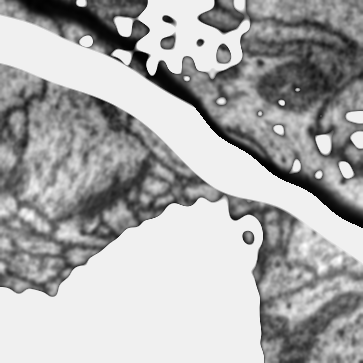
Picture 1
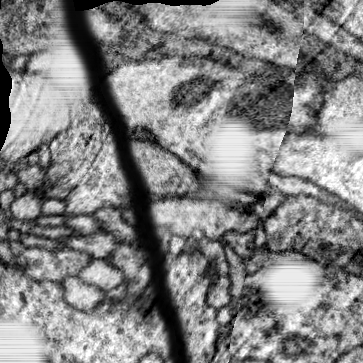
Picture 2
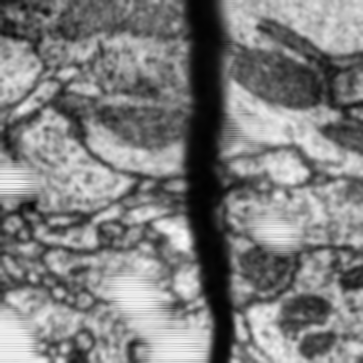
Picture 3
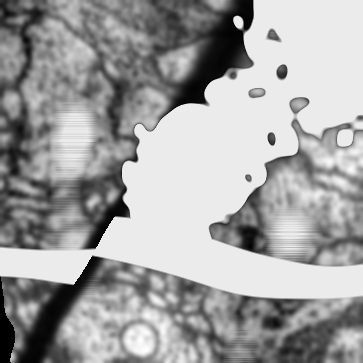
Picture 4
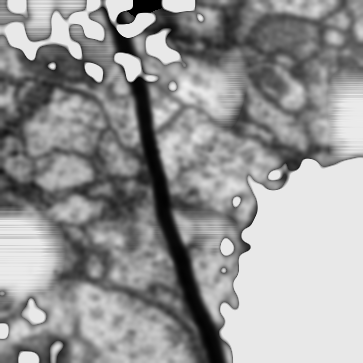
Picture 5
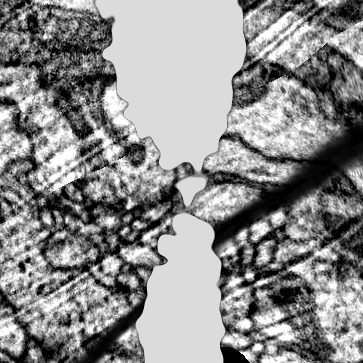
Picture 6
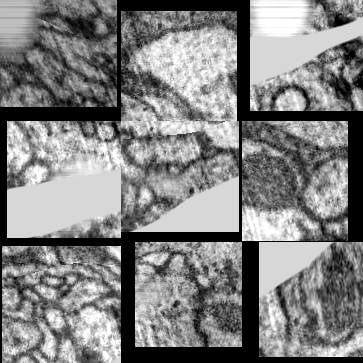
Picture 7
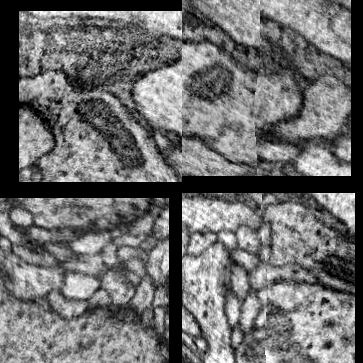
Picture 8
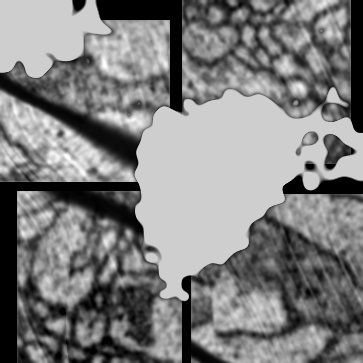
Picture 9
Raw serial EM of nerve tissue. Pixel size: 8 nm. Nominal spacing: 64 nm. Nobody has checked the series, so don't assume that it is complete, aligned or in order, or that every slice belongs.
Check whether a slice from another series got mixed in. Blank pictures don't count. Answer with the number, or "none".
5

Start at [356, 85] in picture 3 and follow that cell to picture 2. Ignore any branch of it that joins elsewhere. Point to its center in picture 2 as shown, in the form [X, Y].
[354, 100]

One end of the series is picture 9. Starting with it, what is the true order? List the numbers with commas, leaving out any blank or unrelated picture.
9, 6, 8, 2, 1, 4, 7, 3

